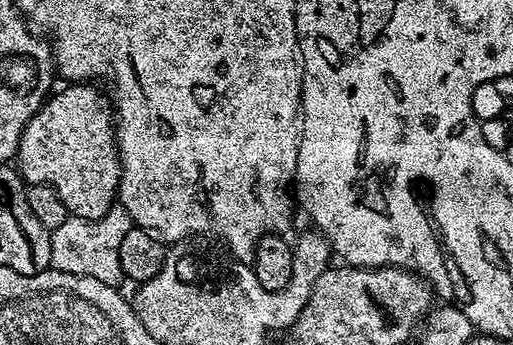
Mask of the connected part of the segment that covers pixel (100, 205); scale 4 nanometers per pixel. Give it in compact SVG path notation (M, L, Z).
M75 82L63 87L67 88L61 89L59 93L56 91L43 105L36 108L33 118L29 118L21 134L17 153L17 171L28 185L44 184L55 190L57 198L65 202L70 215L86 220L96 220L105 215L116 203L121 165L116 145L106 144L102 134L91 129L91 120L112 119L113 104L108 97L106 100L95 89L98 87L94 83Z

